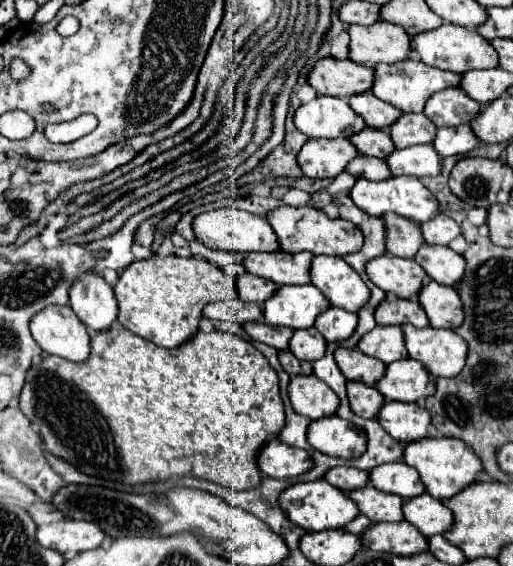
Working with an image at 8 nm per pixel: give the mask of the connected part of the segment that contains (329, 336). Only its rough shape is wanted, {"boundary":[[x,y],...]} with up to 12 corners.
{"boundary":[[332,307],[316,317],[314,327],[326,341],[354,333],[356,313]]}

